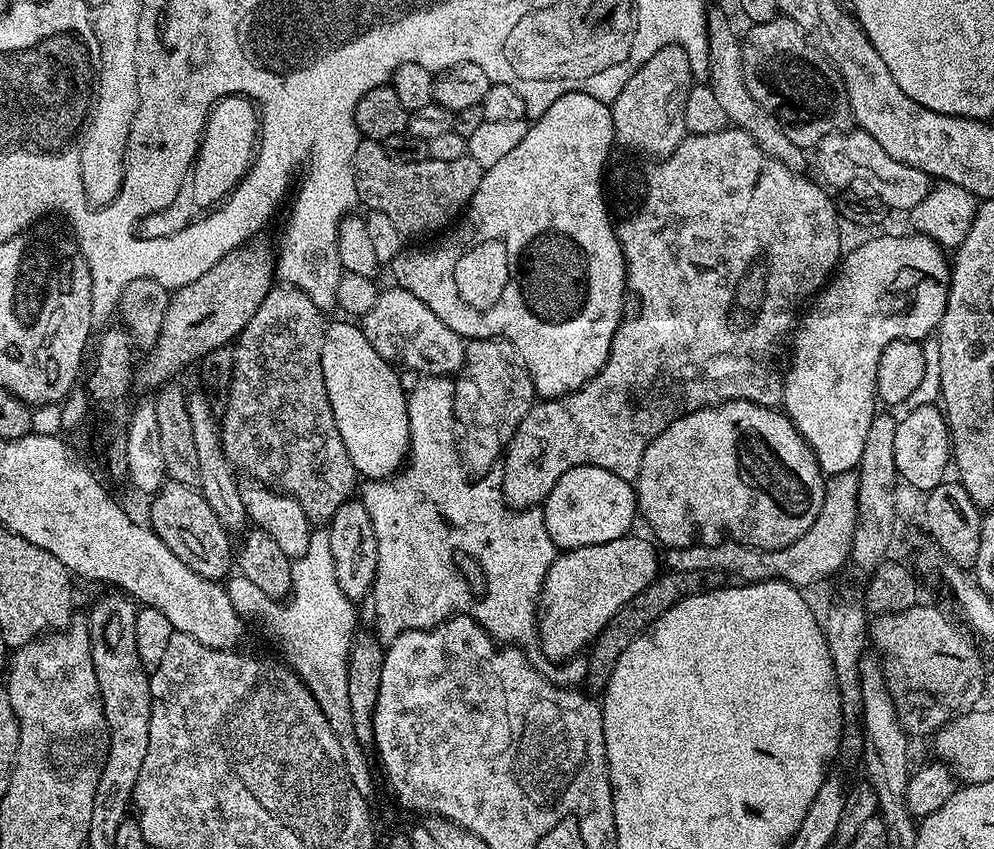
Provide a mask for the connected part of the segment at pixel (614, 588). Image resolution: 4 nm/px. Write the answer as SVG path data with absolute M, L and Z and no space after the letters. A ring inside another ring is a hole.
M629 534L622 538L614 538L614 542L591 544L581 548L569 548L557 555L556 561L540 587L538 601L538 645L552 660L568 660L585 651L592 641L599 636L603 628L608 627L610 618L634 598L634 594L642 594L650 582L654 582L662 565L656 557L657 545L651 539L643 540L637 534Z

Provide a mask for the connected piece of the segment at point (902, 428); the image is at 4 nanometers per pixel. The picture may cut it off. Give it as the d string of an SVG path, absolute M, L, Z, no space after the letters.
M935 403L909 411L906 416L897 423L894 434L896 475L903 483L905 480L910 487L917 488L920 494L927 494L931 488L945 483L944 471L950 468L948 421Z

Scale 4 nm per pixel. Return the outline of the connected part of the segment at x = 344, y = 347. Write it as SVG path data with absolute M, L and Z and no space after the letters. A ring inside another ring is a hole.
M344 320L337 324L329 323L324 330L322 370L326 394L334 410L338 434L342 434L342 442L346 442L346 454L350 454L350 462L354 462L357 473L370 480L387 480L401 471L412 442L406 388L400 385L400 380L396 377L397 369L383 360L374 346L370 346L363 327L359 323Z

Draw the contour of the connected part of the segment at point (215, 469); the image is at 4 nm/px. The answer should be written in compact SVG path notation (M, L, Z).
M191 395L188 399L188 413L190 414L191 429L194 435L194 446L197 447L198 464L200 470L199 489L206 498L210 510L217 515L229 533L237 534L248 524L248 515L241 498L241 487L233 475L233 469L225 458L224 448L221 445L220 426L218 418L213 414L211 406L205 395Z

